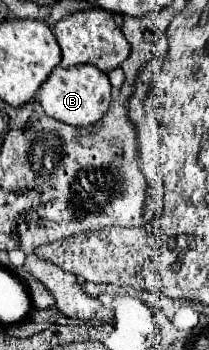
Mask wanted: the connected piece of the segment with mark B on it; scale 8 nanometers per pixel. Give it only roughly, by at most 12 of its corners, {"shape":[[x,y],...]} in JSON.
{"shape":[[58,65],[38,101],[50,117],[90,127],[112,91],[98,67]]}

